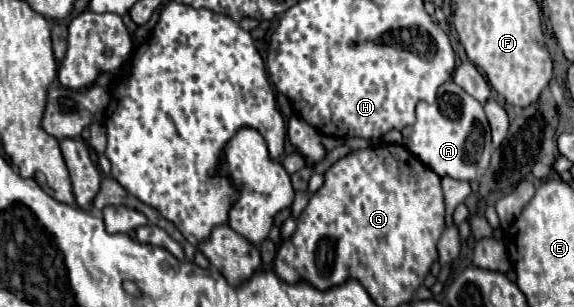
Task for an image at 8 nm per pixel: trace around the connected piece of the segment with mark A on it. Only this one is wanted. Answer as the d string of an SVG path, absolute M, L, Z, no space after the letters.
M447 80L437 90L437 100L433 104L417 104L417 120L405 126L403 146L415 154L423 164L433 168L439 176L451 176L455 180L475 180L487 166L491 158L491 128L485 118L483 106L469 96L453 80Z

